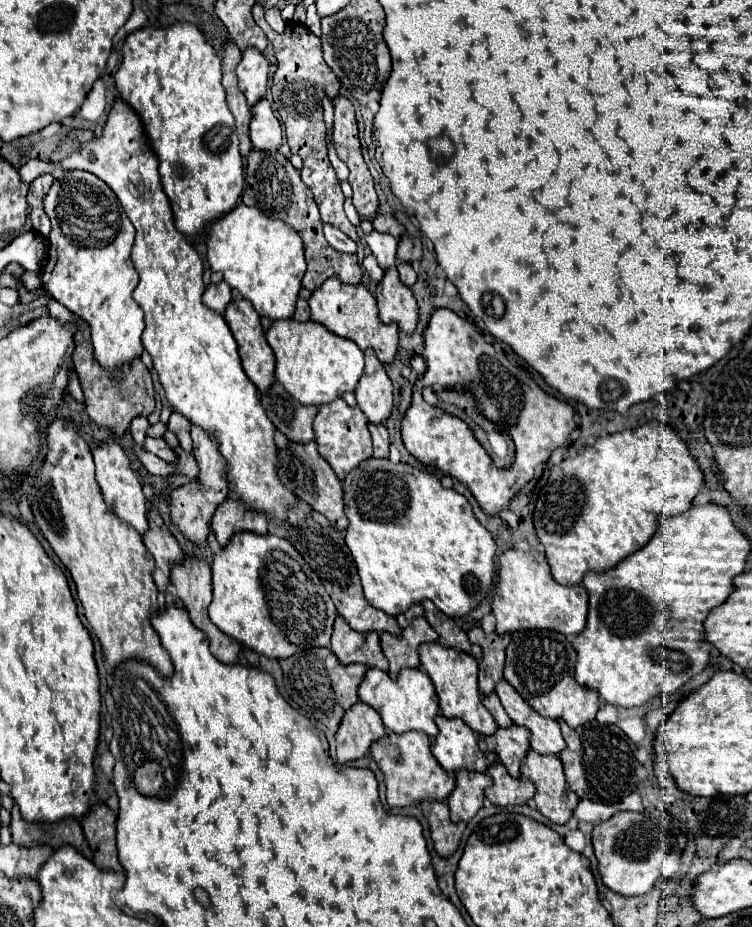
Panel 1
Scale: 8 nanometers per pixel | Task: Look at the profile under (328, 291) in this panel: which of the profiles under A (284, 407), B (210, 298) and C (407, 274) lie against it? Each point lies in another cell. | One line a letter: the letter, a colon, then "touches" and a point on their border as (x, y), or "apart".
A: apart
B: apart
C: apart

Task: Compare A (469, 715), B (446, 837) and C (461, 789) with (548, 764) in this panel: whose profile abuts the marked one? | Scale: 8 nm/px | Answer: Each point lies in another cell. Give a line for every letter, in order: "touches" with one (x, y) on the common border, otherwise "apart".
A: apart
B: apart
C: apart

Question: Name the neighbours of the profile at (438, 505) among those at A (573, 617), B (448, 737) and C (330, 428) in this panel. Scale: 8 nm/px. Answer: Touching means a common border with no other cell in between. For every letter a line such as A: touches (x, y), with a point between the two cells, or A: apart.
A: touches (495, 578)
B: apart
C: touches (355, 468)

